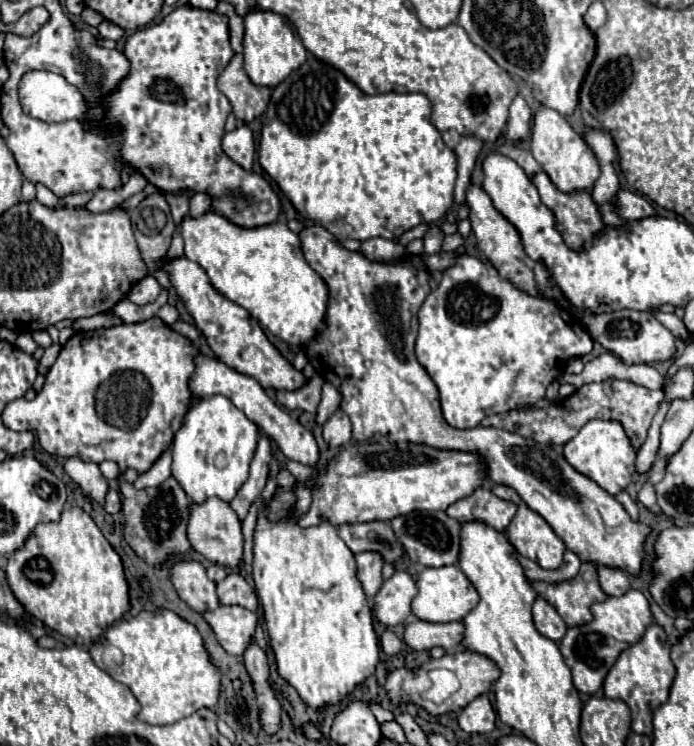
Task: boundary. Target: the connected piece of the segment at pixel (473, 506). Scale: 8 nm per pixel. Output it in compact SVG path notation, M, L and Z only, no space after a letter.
M479 487L473 495L455 501L445 511L457 521L479 519L497 531L503 531L517 513L517 505L495 497L487 487Z

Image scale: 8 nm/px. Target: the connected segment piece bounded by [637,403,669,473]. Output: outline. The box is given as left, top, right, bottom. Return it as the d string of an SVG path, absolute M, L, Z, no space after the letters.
M663 403L663 405L659 407L659 411L655 413L653 423L651 423L651 427L649 427L647 441L641 445L641 449L639 449L639 453L637 453L637 471L639 471L639 473L647 471L647 469L653 465L653 461L657 459L657 449L659 449L659 429L661 429L661 423L663 423L663 419L665 419L667 407L669 407L669 405Z

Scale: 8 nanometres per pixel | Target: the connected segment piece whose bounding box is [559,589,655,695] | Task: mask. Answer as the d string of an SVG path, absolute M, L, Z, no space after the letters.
M631 589L623 597L609 597L603 603L595 603L591 611L593 611L593 621L581 627L567 629L565 637L559 643L565 663L571 669L573 683L577 691L585 695L595 695L601 689L603 679L617 661L619 653L641 641L645 629L655 621L647 597L635 589Z

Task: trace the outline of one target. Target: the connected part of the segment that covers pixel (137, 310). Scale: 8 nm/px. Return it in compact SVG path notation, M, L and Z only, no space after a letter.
M163 289L155 303L140 307L131 301L127 301L127 299L123 299L121 303L117 303L117 311L119 311L119 317L123 319L123 323L137 323L137 321L145 321L145 319L153 317L165 303L167 303L167 291Z

